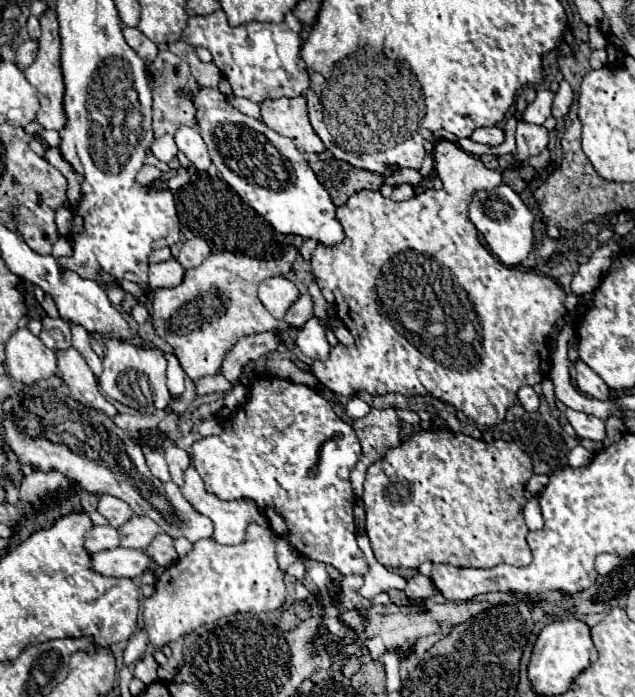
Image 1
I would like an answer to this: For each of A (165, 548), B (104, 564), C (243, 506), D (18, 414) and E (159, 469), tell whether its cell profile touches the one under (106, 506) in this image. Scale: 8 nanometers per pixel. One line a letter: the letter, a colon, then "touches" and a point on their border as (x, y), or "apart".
A: apart
B: apart
C: apart
D: touches (121, 500)
E: apart

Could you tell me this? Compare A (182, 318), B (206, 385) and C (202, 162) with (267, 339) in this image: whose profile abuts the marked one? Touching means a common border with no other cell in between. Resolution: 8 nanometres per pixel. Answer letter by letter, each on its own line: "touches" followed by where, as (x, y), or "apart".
A: touches (238, 340)
B: touches (226, 378)
C: apart

